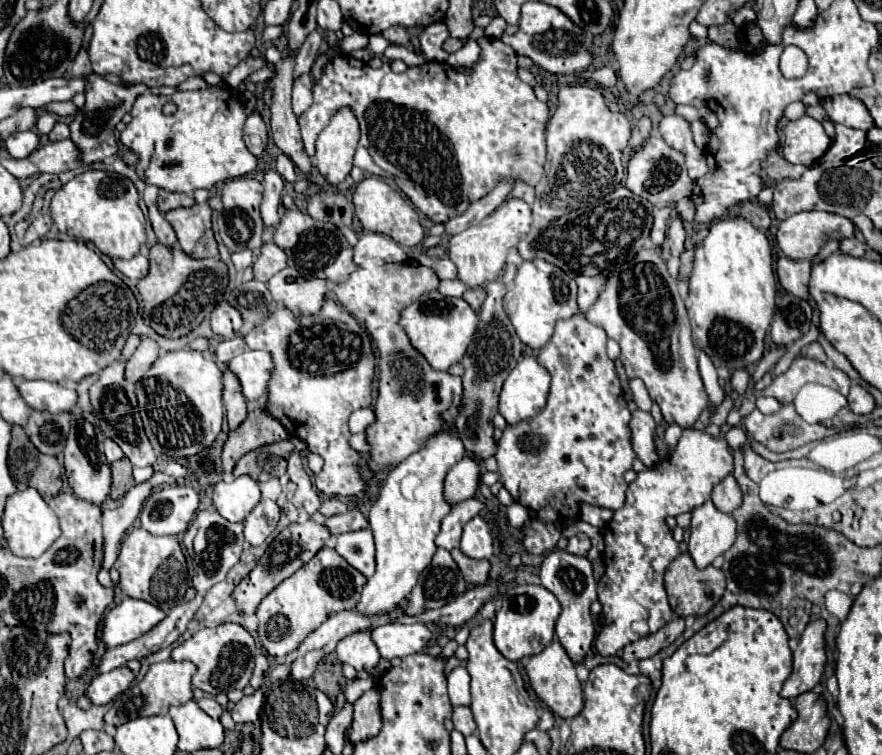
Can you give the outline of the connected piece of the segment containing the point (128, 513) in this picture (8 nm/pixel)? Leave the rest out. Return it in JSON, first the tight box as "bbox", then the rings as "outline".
{"bbox":[100,470,176,570],"outline":[[[156,470],[150,480],[132,486],[126,496],[118,501],[109,497],[100,506],[102,509],[103,527],[103,559],[102,566],[112,570],[112,564],[118,558],[118,544],[124,536],[124,532],[134,524],[134,520],[140,516],[140,508],[144,500],[150,496],[150,492],[164,484],[176,484],[176,478]]]}

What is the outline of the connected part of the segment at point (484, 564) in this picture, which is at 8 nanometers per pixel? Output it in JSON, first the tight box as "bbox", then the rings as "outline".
{"bbox":[450,548,490,586],"outline":[[[454,548],[450,554],[456,560],[458,568],[462,570],[462,574],[464,574],[464,578],[470,586],[478,586],[478,584],[484,584],[488,580],[488,572],[490,572],[490,562],[488,560],[468,558],[460,552],[460,548]]]}

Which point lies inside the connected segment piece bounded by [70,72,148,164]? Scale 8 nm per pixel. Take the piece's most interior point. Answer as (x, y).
(92, 131)

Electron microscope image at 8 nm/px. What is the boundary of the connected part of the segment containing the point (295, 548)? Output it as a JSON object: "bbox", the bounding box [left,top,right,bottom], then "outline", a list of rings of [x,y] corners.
{"bbox":[232,520,330,614],"outline":[[[306,520],[306,522],[294,522],[290,524],[286,530],[282,530],[274,542],[268,546],[268,550],[264,552],[264,556],[260,558],[260,562],[256,564],[256,568],[234,588],[232,596],[236,600],[236,608],[240,614],[254,614],[258,604],[280,584],[284,582],[288,576],[292,576],[298,568],[302,568],[322,546],[324,542],[330,538],[330,532],[322,526],[316,524],[314,520]]]}

